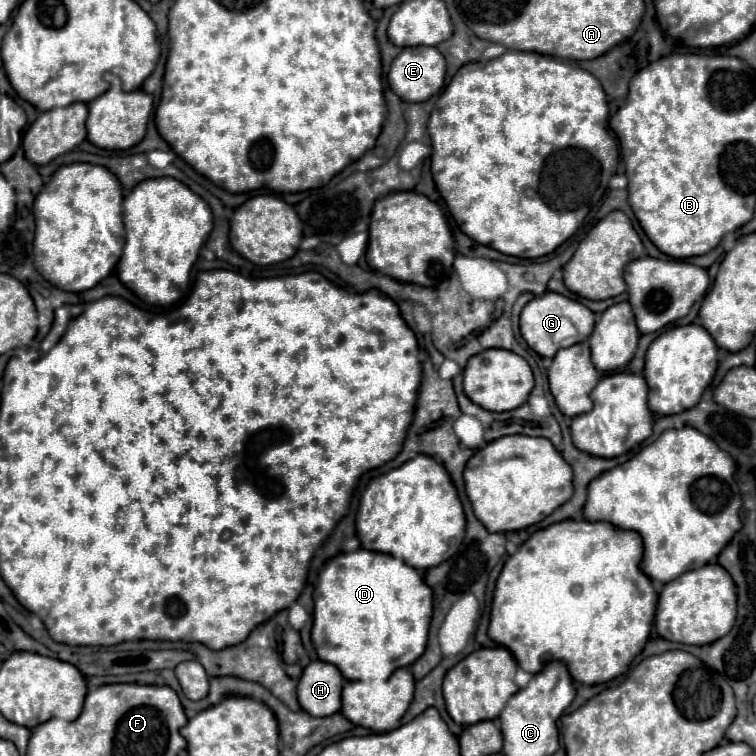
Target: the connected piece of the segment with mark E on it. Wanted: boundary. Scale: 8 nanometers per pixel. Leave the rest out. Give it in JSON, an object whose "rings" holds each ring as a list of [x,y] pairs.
{"rings":[[[407,47],[393,59],[387,81],[403,101],[427,101],[443,89],[445,59],[437,47]]]}

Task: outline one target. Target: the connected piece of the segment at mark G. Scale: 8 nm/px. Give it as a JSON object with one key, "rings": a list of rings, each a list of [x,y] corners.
{"rings":[[[547,291],[541,297],[529,301],[521,311],[521,337],[541,357],[553,357],[561,348],[585,341],[593,333],[595,315],[579,301]]]}

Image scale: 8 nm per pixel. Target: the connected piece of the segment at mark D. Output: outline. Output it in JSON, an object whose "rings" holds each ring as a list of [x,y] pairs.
{"rings":[[[365,549],[341,553],[319,573],[313,601],[311,639],[319,643],[317,655],[337,665],[349,681],[389,679],[395,669],[409,667],[425,651],[433,591],[417,569],[401,559]]]}

